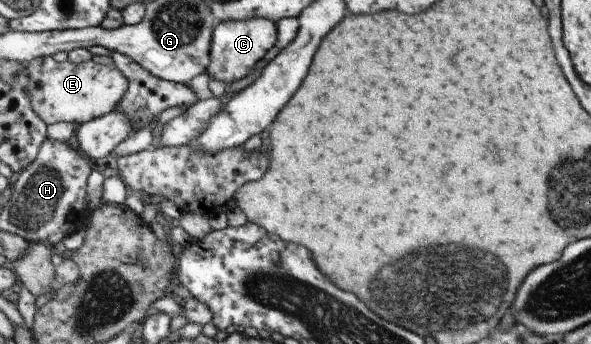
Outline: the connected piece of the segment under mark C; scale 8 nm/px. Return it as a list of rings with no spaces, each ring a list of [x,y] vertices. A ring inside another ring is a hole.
[[[251,17],[251,19],[241,19],[236,21],[223,21],[216,25],[214,30],[214,44],[211,45],[211,63],[207,71],[211,79],[222,81],[225,85],[235,83],[243,77],[253,72],[253,67],[273,49],[276,47],[279,31],[277,23],[265,17]]]

